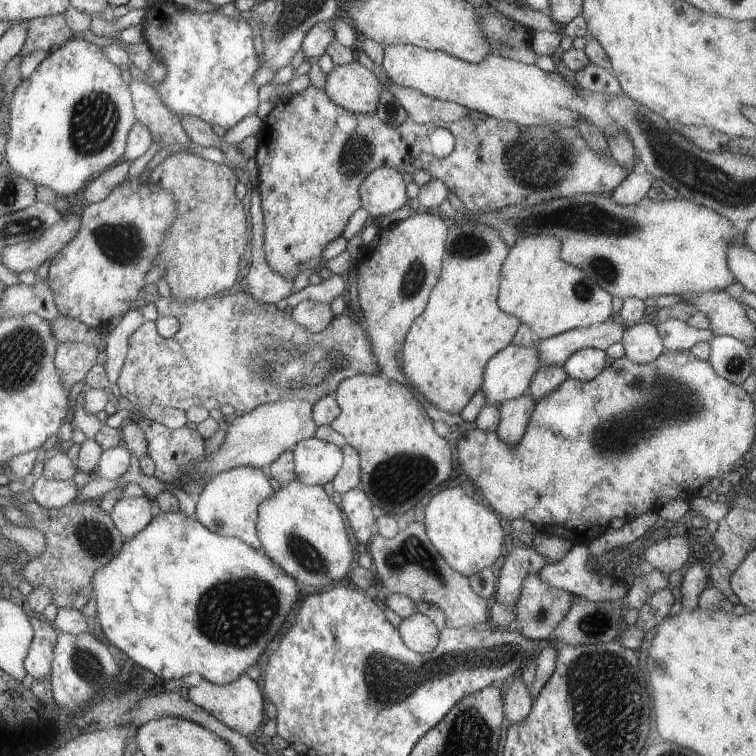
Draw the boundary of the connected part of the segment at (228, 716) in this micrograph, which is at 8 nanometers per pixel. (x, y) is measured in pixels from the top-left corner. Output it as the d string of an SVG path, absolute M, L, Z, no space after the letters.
M245 673L241 674L237 680L233 680L229 684L219 686L213 684L204 678L200 678L197 686L189 687L187 690L188 699L205 712L209 713L215 720L227 726L231 730L238 732L241 736L253 734L253 730L259 726L263 714L261 714L261 706L263 706L263 698L259 694L257 684L249 678Z

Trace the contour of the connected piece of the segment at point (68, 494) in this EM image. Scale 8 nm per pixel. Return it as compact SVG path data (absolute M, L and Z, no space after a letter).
M36 475L29 494L32 500L46 509L58 509L79 498L79 492L73 480L45 480Z

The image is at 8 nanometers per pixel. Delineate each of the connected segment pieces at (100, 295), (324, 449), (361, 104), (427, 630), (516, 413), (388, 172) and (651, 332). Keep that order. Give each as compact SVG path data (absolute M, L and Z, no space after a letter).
M140 176L133 179L126 177L103 200L88 203L82 210L77 234L50 260L47 279L58 312L91 328L99 328L101 324L105 326L109 318L119 318L119 314L125 314L133 305L137 305L136 296L146 284L143 278L153 266L151 262L159 252L163 234L173 220L175 196L161 190L157 184L149 184Z
M315 436L300 440L292 448L292 453L296 479L305 486L323 486L342 465L341 447Z
M358 61L333 66L326 74L326 95L349 114L376 114L379 92L384 86Z
M420 612L404 618L397 628L403 644L413 652L431 652L439 642L440 632L433 622Z
M523 394L517 398L503 400L498 408L499 424L494 430L498 440L507 446L515 446L526 432L527 423L534 412L534 401L531 396Z
M388 166L377 167L363 180L359 188L361 204L369 219L389 214L407 202L405 182L401 174Z
M646 319L632 325L624 325L620 343L627 360L637 364L647 364L665 351L655 323Z

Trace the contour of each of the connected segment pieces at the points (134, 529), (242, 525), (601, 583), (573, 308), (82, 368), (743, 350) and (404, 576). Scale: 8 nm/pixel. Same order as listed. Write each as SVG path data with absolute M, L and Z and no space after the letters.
M143 495L117 499L111 510L111 520L115 528L122 532L123 538L128 539L135 536L150 523L149 500L143 498Z
M243 465L233 467L211 476L204 483L195 502L193 515L190 517L198 520L199 524L205 526L209 532L235 537L250 545L251 548L260 549L261 541L257 534L258 506L271 494L273 489L267 481L264 470Z
M574 544L570 548L570 551L555 564L546 564L543 568L540 568L537 572L539 580L549 584L551 588L557 588L557 590L565 590L569 594L579 596L580 598L587 598L587 600L603 601L617 599L627 596L628 586L619 578L615 576L601 575L600 573L590 573L585 569L585 565L588 560L587 546L583 544Z
M527 234L511 246L499 270L498 307L527 324L540 340L575 328L599 324L611 314L611 295L577 266L559 258L559 240L547 234Z
M83 342L59 343L53 354L53 366L59 372L59 382L63 390L69 390L75 382L83 381L91 366L100 362L101 354L93 344Z
M713 335L708 343L707 360L720 377L739 385L751 374L747 346L742 341L729 335Z
M407 520L403 529L391 538L375 533L364 551L375 565L376 579L382 593L399 593L415 603L437 606L445 616L445 626L456 629L482 628L491 600L483 600L469 586L468 577L455 572L431 544L423 522Z

